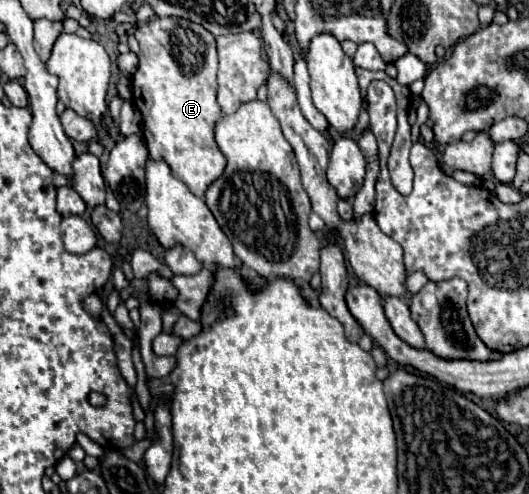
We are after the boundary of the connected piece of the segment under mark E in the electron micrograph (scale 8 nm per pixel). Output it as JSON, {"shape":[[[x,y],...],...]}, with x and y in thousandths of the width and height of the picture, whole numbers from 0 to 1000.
{"shape":[[[287,34],[272,51],[257,59],[257,79],[265,87],[265,132],[250,152],[250,209],[268,229],[272,245],[272,281],[287,322],[318,326],[325,350],[352,370],[352,379],[382,399],[401,366],[408,366],[423,338],[427,318],[412,302],[405,285],[405,253],[420,237],[420,221],[408,204],[408,144],[412,144],[412,111],[408,111],[408,79],[382,51],[363,47],[344,34]]]}

